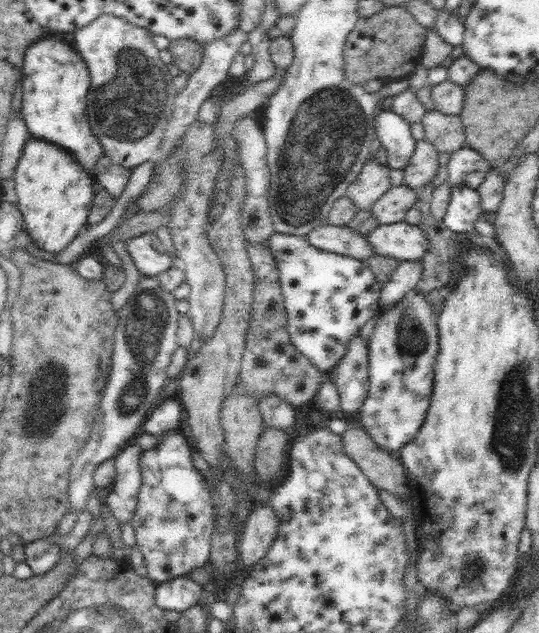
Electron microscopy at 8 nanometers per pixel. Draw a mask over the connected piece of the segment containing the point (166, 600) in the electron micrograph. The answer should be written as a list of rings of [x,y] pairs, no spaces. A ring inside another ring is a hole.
[[[179,576],[157,585],[155,602],[163,610],[184,611],[200,604],[202,585],[190,576]]]

